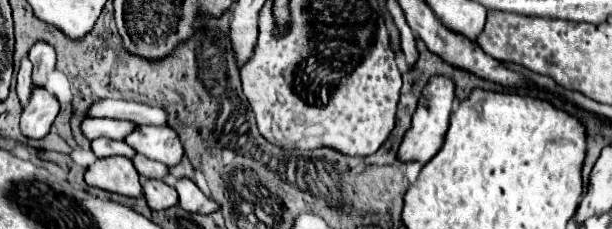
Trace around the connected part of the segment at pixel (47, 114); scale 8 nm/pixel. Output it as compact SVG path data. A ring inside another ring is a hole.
M34 87L28 107L24 107L20 117L20 131L28 139L42 139L48 135L56 115L60 111L58 101L40 87Z

